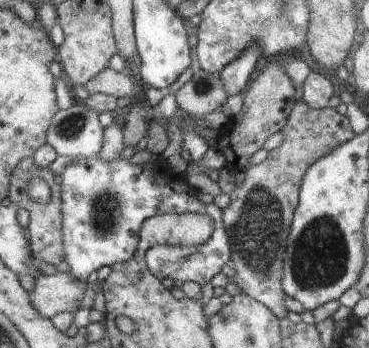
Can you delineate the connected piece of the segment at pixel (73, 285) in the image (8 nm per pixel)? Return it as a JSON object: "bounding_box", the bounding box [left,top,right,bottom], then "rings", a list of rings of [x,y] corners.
{"bounding_box":[29,272,88,319],"rings":[[[71,272],[35,278],[35,290],[29,293],[31,304],[46,318],[51,319],[61,312],[74,314],[85,297],[88,281],[74,278]]]}

